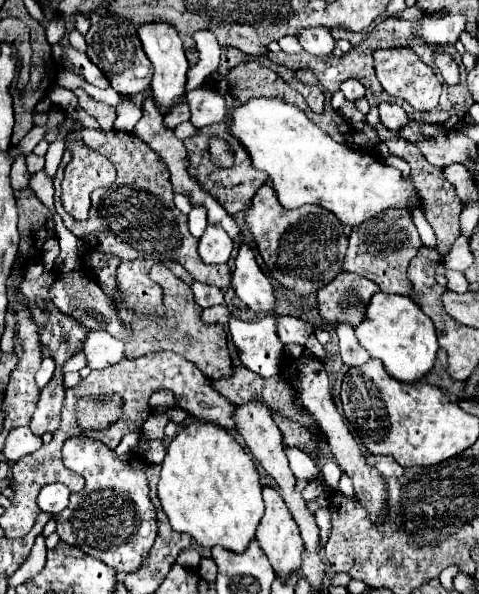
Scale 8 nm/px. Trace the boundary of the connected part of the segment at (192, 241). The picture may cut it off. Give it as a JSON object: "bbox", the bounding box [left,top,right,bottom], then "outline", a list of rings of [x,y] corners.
{"bbox":[56,128,232,290],"outline":[[[82,128],[76,134],[80,140],[90,140],[90,148],[106,156],[118,172],[118,178],[112,186],[98,190],[98,196],[92,198],[92,210],[86,220],[72,220],[62,204],[56,204],[56,212],[62,216],[64,224],[72,234],[90,242],[90,246],[102,254],[112,254],[124,260],[174,260],[182,264],[194,280],[226,290],[232,286],[232,270],[228,264],[208,266],[198,256],[198,238],[188,230],[188,216],[182,214],[172,200],[170,172],[160,156],[138,136],[130,132],[98,132],[92,128]]]}

